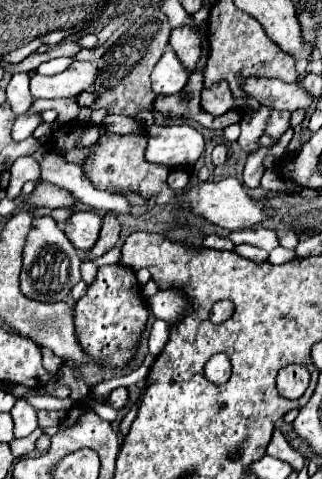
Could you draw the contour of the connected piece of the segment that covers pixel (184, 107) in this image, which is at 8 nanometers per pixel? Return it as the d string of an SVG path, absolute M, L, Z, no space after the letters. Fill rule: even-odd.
M194 71L190 75L190 81L186 83L186 87L176 93L176 95L164 95L164 97L156 97L156 111L164 113L166 117L172 119L194 119L196 123L200 123L206 129L226 129L232 123L240 123L240 119L244 117L244 113L240 109L232 109L220 117L214 117L206 111L202 111L200 107L200 91L204 87L203 71Z

